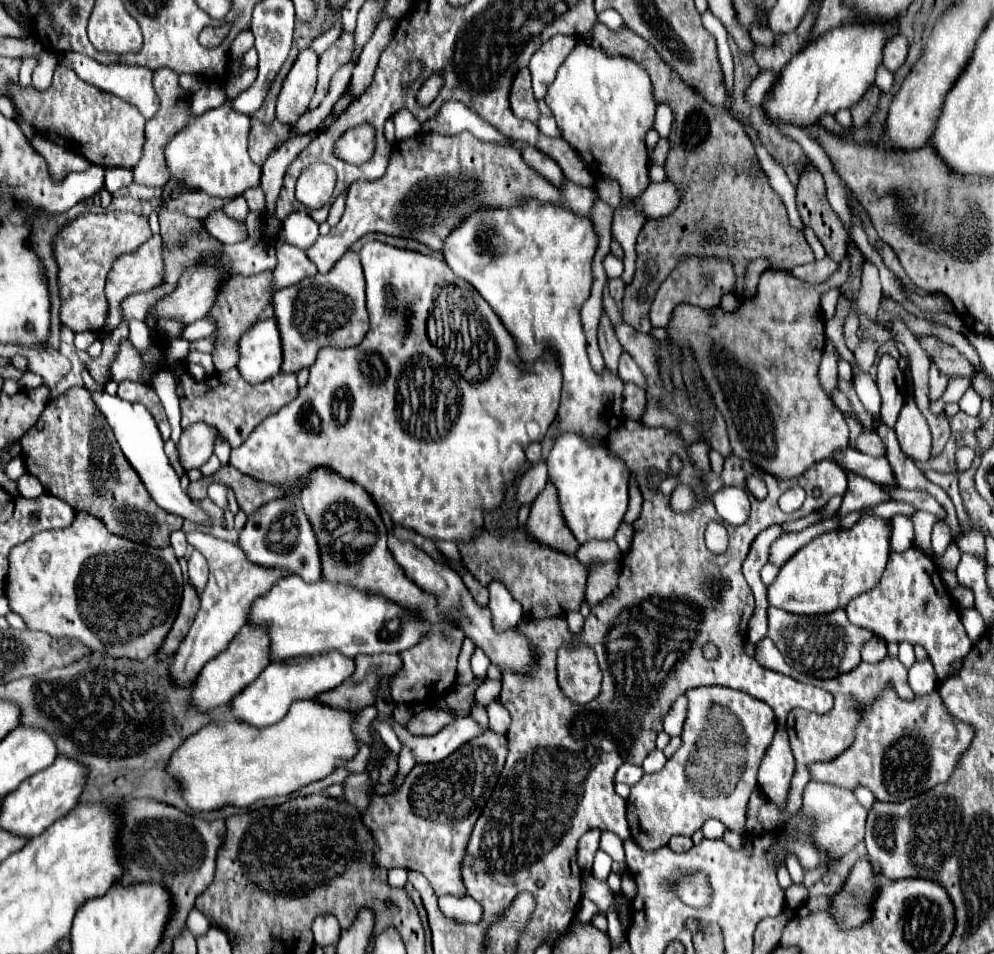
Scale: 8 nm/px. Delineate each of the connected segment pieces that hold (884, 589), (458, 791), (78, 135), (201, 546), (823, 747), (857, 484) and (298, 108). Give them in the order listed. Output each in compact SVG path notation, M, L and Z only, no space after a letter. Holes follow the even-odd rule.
M920 548L890 552L880 586L856 596L846 606L848 618L852 624L871 630L886 643L907 641L913 645L922 645L936 668L938 680L944 680L948 678L950 664L964 658L972 648L972 642L958 618L954 600L950 598L946 586L940 582L942 578L938 576L934 562L924 552L920 552ZM932 576L936 576L936 582ZM920 630L928 630L928 640L922 640L924 632Z
M486 730L442 762L416 764L396 792L386 796L372 792L362 822L374 836L374 866L384 870L418 870L438 896L466 896L460 882L460 858L464 856L472 826L482 814L504 768L506 754L506 736Z
M58 65L52 84L46 90L38 90L32 84L20 86L18 82L8 84L6 88L8 98L16 108L18 120L28 122L50 142L84 156L92 164L102 168L132 168L142 158L146 142L146 118L140 114L140 110L110 92L102 92L86 84L72 69Z
M196 530L186 534L186 538L208 560L210 580L200 594L200 610L194 618L194 624L180 642L168 666L168 680L174 688L186 688L200 674L202 666L218 656L246 624L252 600L260 594L266 594L276 580L288 576L284 570L264 570L262 566L252 566L252 562L244 558L244 552L236 544L214 538L212 534Z
M888 656L878 664L860 662L860 666L856 666L852 672L846 672L846 674L836 676L832 680L810 678L810 676L800 674L796 670L794 670L792 678L796 678L800 682L810 682L814 686L822 686L828 692L832 692L832 696L834 696L834 708L828 714L818 715L814 712L800 710L800 708L796 708L788 714L786 730L788 730L790 746L792 746L792 752L794 752L794 758L796 758L796 772L794 772L794 778L792 778L788 810L796 812L802 806L802 790L810 780L804 766L812 764L812 762L818 762L818 760L832 760L832 758L840 756L848 746L852 746L854 736L856 736L856 728L858 728L860 718L862 718L862 712L868 706L872 706L872 702L876 702L876 698L882 694L882 690L886 686L892 686L896 690L898 698L902 698L902 700L912 700L914 692L908 686L908 670L900 664L898 658L888 658Z
M844 470L848 476L848 492L846 492L846 500L842 500L842 506L838 510L838 516L822 522L824 532L828 530L836 530L840 520L850 514L850 512L858 512L862 508L870 508L878 502L890 500L890 494L886 490L882 490L878 484L874 484L872 480L852 472L852 470Z
M302 50L284 78L282 90L276 100L276 118L294 124L306 110L316 86L318 56L312 50Z

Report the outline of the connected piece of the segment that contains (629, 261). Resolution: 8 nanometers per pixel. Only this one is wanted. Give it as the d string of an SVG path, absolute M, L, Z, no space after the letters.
M620 208L614 212L614 220L612 220L612 234L614 238L620 242L624 252L624 271L621 276L625 285L630 284L634 278L636 271L636 238L638 232L644 226L644 216L634 210L634 208Z

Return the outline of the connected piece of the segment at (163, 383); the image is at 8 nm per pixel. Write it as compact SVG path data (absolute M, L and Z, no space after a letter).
M161 370L153 378L152 386L158 394L161 404L166 412L170 427L171 439L178 446L178 440L182 433L181 409L176 395L176 381L173 374L167 370Z

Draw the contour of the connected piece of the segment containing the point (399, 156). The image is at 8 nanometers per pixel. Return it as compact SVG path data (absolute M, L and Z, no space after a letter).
M420 132L394 144L390 166L382 178L350 186L342 220L328 232L328 236L320 236L306 254L316 262L318 272L326 274L350 250L350 246L368 232L418 240L440 252L444 248L444 238L448 238L448 234L462 224L472 210L476 212L490 206L512 208L514 204L522 206L526 198L542 204L562 204L560 190L528 166L520 150L482 142L470 132L456 136Z

